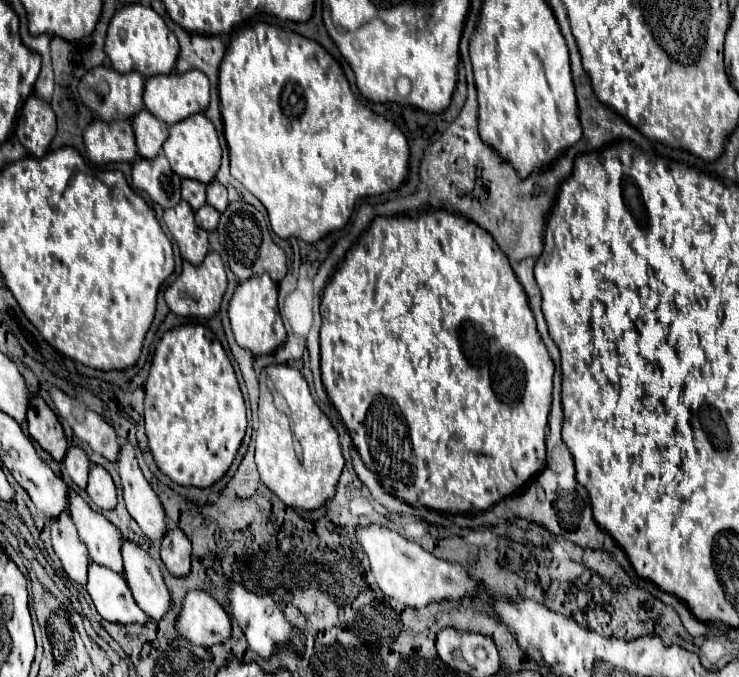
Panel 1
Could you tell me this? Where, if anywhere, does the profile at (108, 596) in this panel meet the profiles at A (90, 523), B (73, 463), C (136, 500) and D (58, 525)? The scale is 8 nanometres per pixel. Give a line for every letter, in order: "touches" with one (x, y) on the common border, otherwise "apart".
A: touches (106, 566)
B: apart
C: apart
D: touches (87, 573)

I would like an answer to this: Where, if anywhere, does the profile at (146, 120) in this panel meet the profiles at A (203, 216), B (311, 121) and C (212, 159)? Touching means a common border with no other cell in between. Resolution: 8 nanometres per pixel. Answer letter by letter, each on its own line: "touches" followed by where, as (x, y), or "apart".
A: apart
B: apart
C: touches (166, 139)

